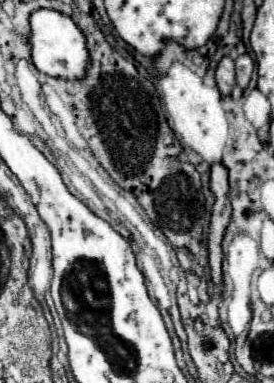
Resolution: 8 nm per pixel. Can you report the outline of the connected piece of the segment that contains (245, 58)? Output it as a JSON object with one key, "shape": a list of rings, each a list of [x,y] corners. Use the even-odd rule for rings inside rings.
{"shape":[[[245,53],[245,55],[239,55],[235,57],[235,71],[237,71],[237,85],[241,89],[245,89],[251,81],[251,75],[253,75],[253,69],[255,69],[255,63],[253,59]]]}

